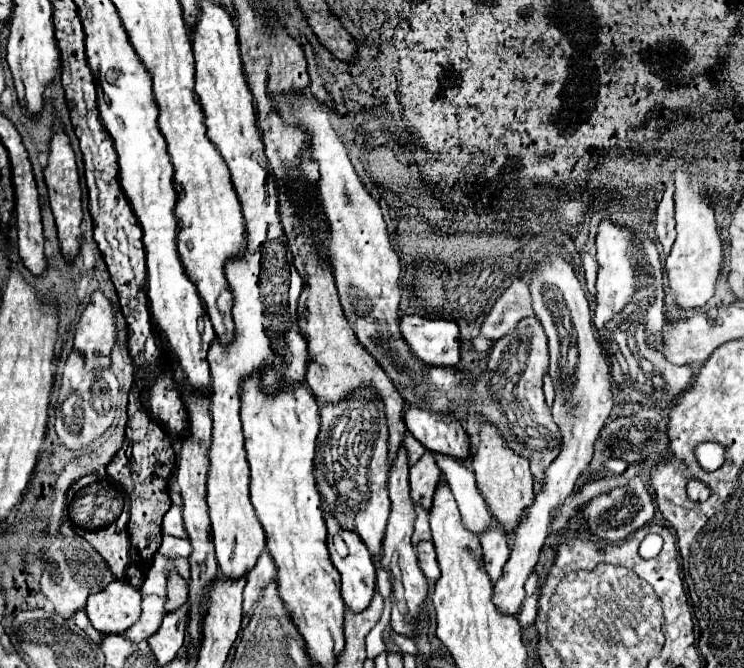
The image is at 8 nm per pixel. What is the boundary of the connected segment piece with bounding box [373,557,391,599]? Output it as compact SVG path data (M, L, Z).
M373 557L375 567L377 567L377 591L383 599L387 599L391 595L391 575L387 571L383 571L381 567L381 557Z

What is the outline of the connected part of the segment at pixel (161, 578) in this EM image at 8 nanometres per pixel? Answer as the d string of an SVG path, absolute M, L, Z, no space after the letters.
M161 553L155 555L155 561L147 573L147 579L143 581L143 587L139 589L141 595L159 595L159 597L165 597L167 595L167 573L169 571L177 571L181 573L183 579L189 579L189 561L187 559L169 559Z

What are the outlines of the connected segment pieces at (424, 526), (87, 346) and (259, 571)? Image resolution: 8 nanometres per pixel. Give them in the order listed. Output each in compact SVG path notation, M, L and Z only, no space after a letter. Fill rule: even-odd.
M417 511L417 523L415 523L415 533L413 533L413 545L417 545L417 541L421 539L431 539L431 531L429 531L429 511Z
M91 297L75 331L75 349L85 359L85 369L111 367L111 349L117 343L113 305L105 297Z
M263 551L255 563L255 569L251 569L247 577L247 585L243 591L243 617L251 613L253 605L259 601L261 591L275 579L275 563L271 561L271 555Z

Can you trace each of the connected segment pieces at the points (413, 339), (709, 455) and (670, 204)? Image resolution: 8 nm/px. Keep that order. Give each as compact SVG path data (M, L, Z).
M407 315L401 319L403 339L427 365L457 365L461 359L459 325L451 319Z
M701 443L699 447L695 447L695 459L705 471L715 471L725 461L725 447L721 447L719 443Z
M672 175L671 181L664 192L661 203L659 203L659 209L657 209L657 239L659 239L659 243L663 245L665 257L669 255L671 245L673 245L673 241L675 241L676 238L674 193L674 175Z

